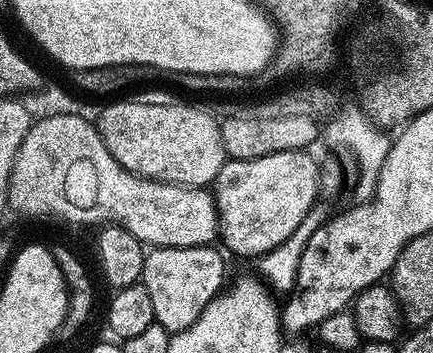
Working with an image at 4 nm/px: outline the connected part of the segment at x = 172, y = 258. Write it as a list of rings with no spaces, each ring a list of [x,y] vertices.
[[[210,245],[196,247],[154,247],[146,254],[146,262],[142,268],[140,284],[152,298],[152,311],[157,324],[160,324],[170,334],[179,333],[196,319],[212,303],[217,293],[222,292],[227,284],[226,261]]]

